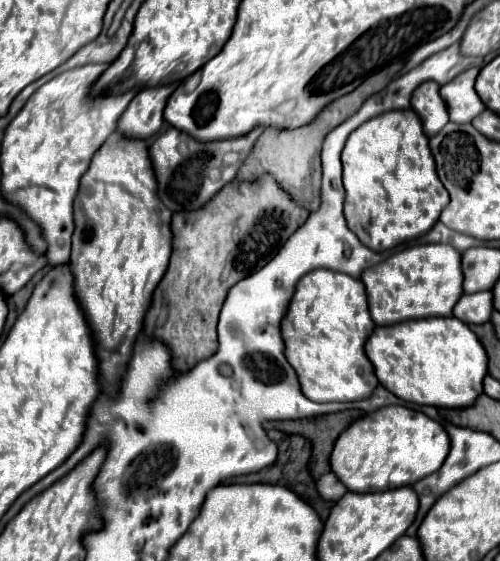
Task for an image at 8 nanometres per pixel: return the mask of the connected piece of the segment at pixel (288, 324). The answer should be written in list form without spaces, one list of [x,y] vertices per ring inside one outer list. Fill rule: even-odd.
[[[314,269],[314,271],[306,273],[296,285],[290,307],[286,309],[286,315],[284,315],[280,327],[282,327],[284,355],[298,375],[300,391],[310,401],[314,401],[314,403],[360,401],[360,399],[366,399],[374,391],[374,387],[378,387],[374,367],[364,353],[364,343],[376,325],[370,317],[364,285],[360,279],[354,279],[346,273],[330,271],[330,269]]]

